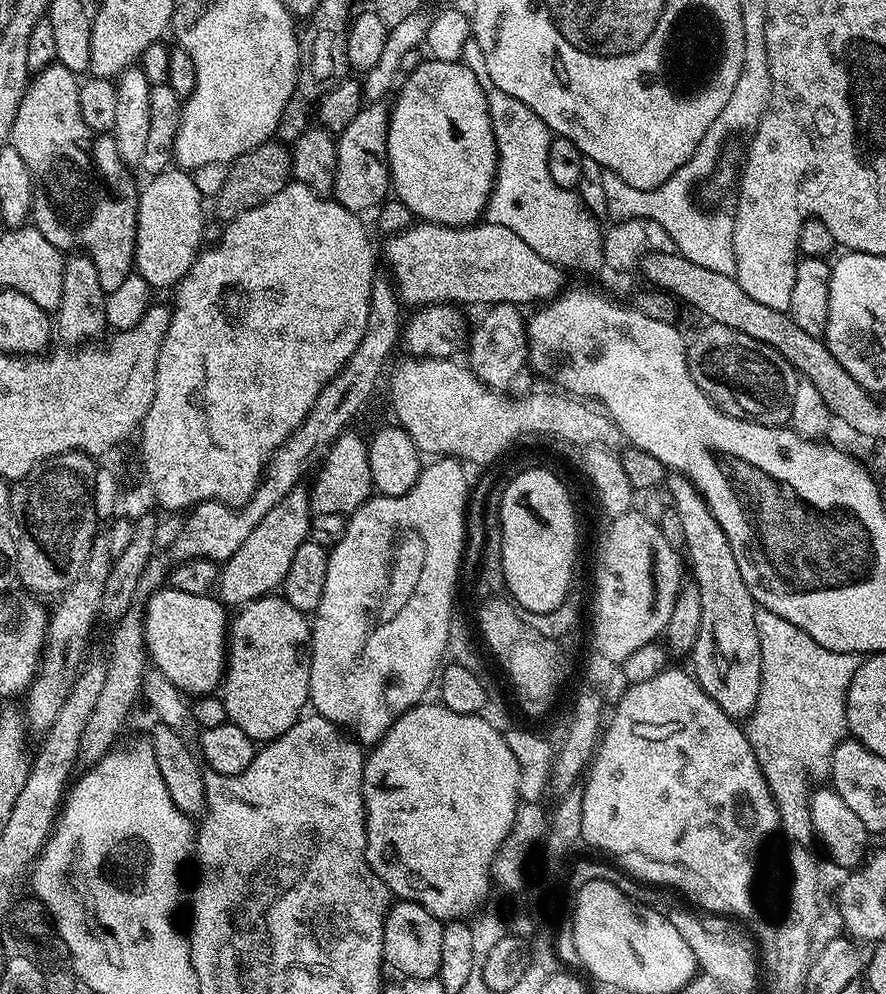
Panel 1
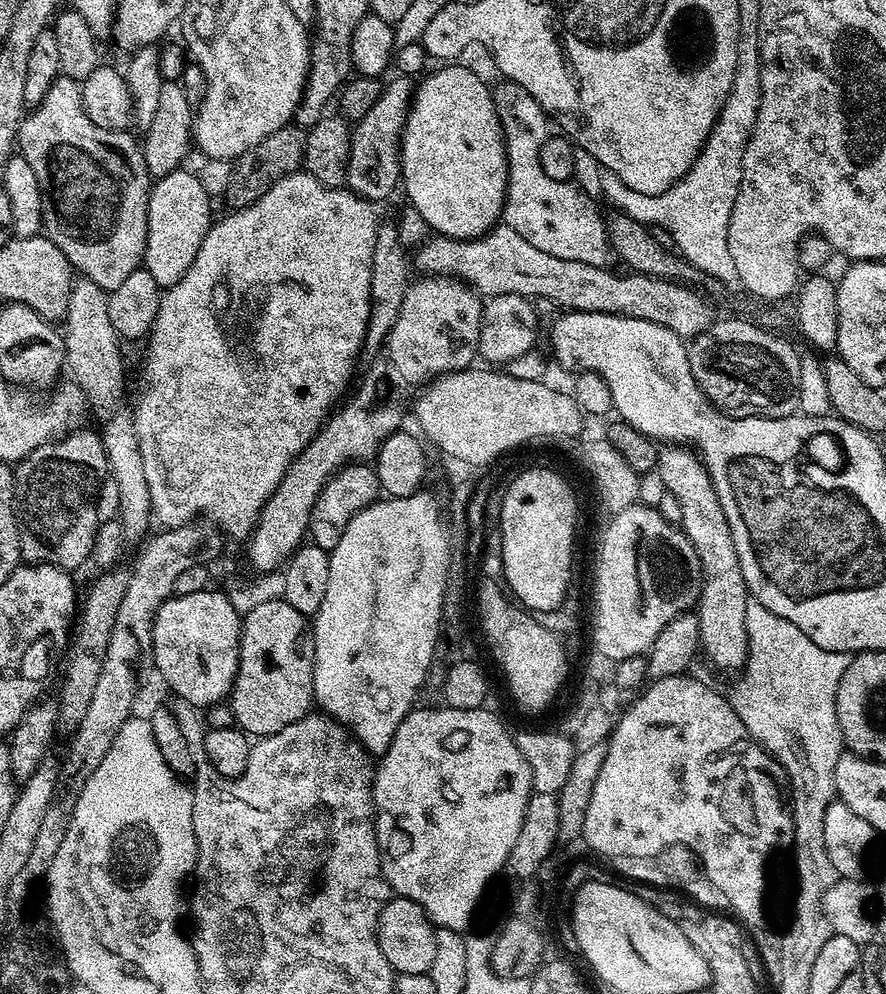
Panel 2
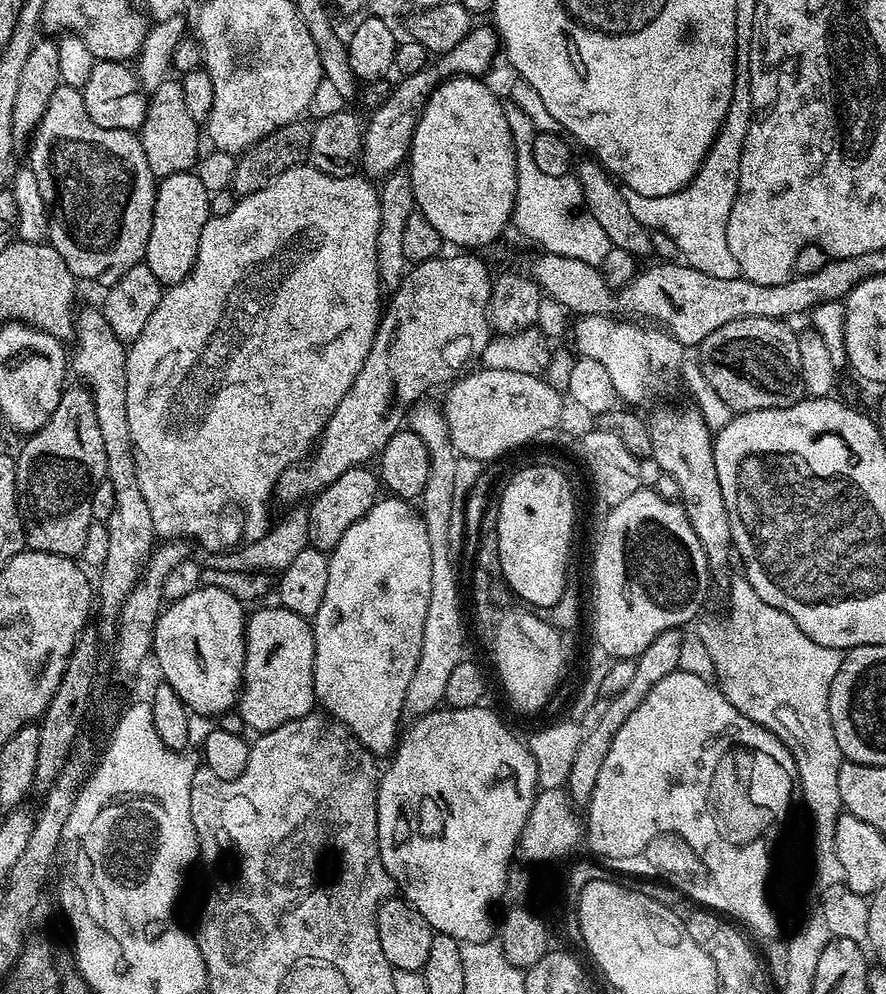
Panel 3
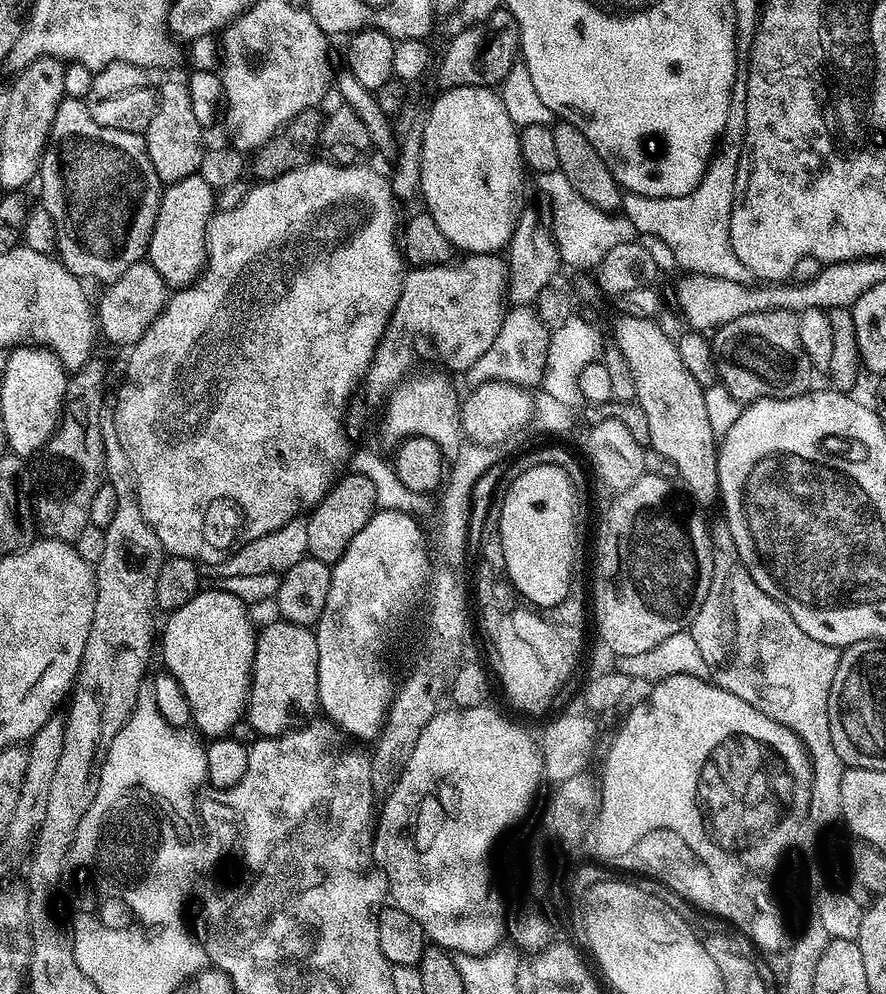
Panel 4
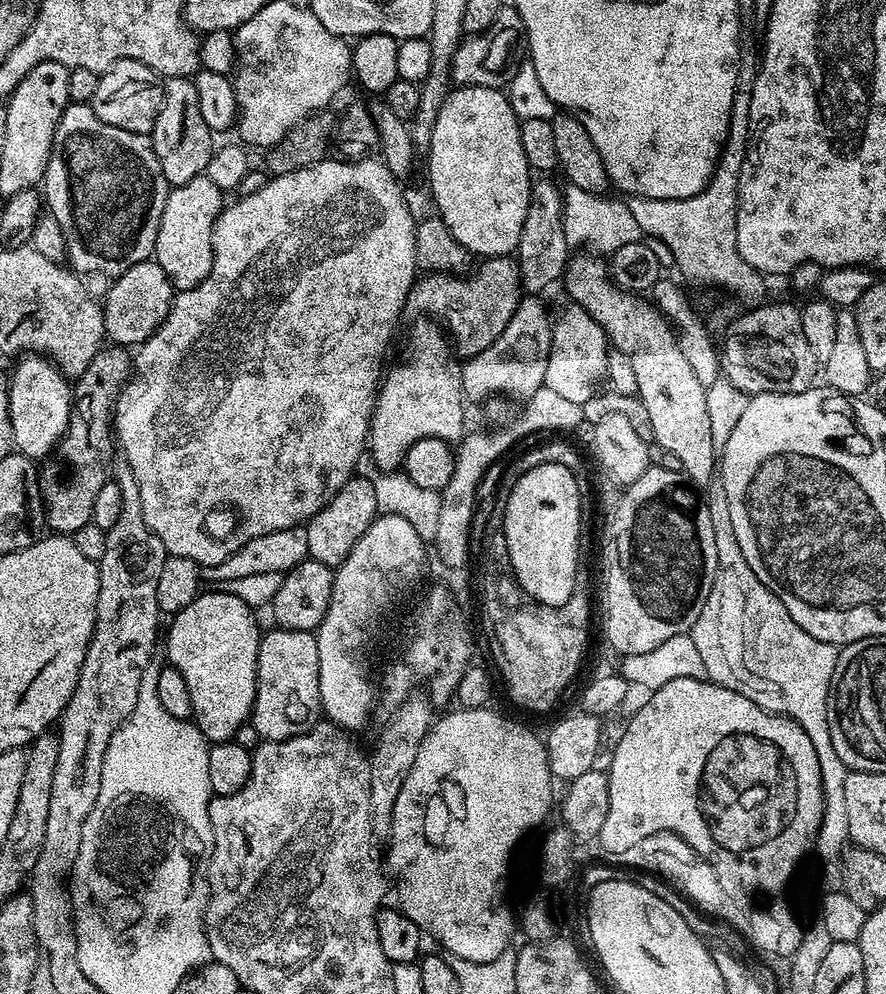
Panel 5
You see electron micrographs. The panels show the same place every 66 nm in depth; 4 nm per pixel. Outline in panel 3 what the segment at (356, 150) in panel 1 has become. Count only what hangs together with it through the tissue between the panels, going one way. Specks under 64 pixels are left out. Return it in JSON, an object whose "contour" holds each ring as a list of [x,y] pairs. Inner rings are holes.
{"contour":[[[495,27],[472,28],[448,53],[445,51],[439,57],[441,60],[437,64],[436,61],[430,62],[425,68],[418,70],[418,74],[397,79],[390,98],[386,98],[382,106],[371,109],[369,116],[372,117],[364,124],[364,153],[360,156],[363,175],[373,182],[380,182],[397,171],[403,165],[400,163],[409,159],[416,123],[420,120],[432,91],[444,81],[451,80],[453,76],[483,77],[483,72],[495,62],[496,52],[498,56],[501,48],[500,37]]]}

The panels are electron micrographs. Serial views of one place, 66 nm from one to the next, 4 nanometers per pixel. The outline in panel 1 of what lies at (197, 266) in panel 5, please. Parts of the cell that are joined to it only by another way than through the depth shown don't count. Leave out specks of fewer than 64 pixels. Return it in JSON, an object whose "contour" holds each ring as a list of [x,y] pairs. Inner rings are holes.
{"contour":[[[169,167],[168,171],[160,172],[157,176],[151,177],[147,181],[149,184],[139,189],[138,199],[136,201],[136,258],[134,261],[135,275],[146,278],[146,282],[152,287],[153,290],[160,290],[160,288],[168,288],[168,290],[175,289],[176,285],[180,283],[180,280],[184,275],[192,269],[196,257],[200,255],[202,251],[202,245],[200,245],[200,239],[204,236],[204,204],[206,204],[205,197],[200,195],[198,186],[194,186],[194,178],[192,172],[188,170],[181,170],[179,167]]]}

